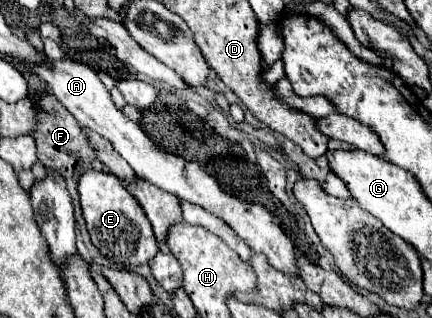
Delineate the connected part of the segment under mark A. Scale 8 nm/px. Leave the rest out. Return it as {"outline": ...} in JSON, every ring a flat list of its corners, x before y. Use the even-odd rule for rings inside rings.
{"outline":[[47,59,47,61,51,63,51,69,49,67,37,67,37,65,31,65,31,63,27,63,27,65,31,67,33,73,37,73,49,85,51,93,73,113,73,117,79,121,81,127,91,129,91,131,99,133,101,137,109,139,113,143,115,151,135,169,135,173,139,177,147,179,149,183,153,183,155,187,159,187,163,191,173,193,181,201,189,201,193,205,203,207,205,211,211,211,213,215,219,215,219,219,223,219,235,233,239,233,239,237,255,253,263,253,275,269,285,271,285,275,291,275,291,277,301,277,299,267,297,267,295,245,281,231,281,227,275,223,275,217,267,209,263,209,261,205,245,203,241,199,227,195,217,185,217,181,199,167,199,163,185,161,177,155,165,153,159,147,155,147,155,143,141,131,141,127,137,123,133,123,131,119,127,119,121,113,121,109,115,107,109,91,99,81,95,71,91,71,87,65,71,61,71,59,61,59,61,61]]}

